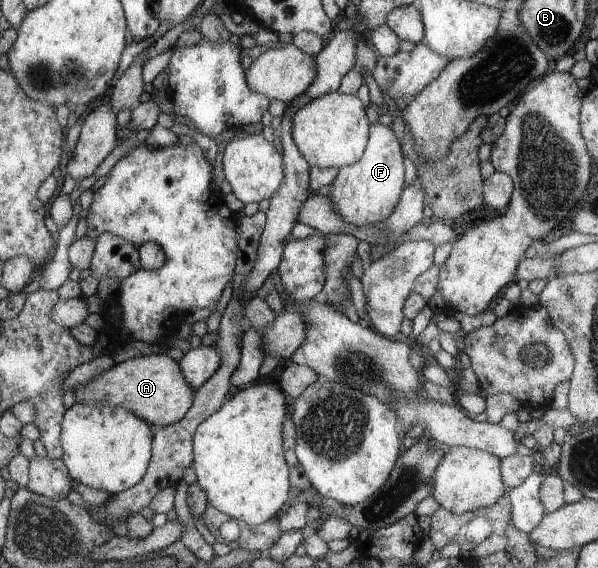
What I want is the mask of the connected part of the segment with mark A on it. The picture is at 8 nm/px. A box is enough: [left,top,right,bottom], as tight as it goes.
[75,354,196,427]

